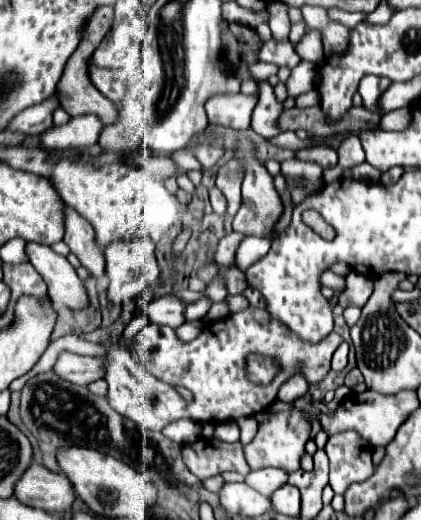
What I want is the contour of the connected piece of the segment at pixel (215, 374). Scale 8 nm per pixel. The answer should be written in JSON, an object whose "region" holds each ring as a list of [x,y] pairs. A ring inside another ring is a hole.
{"region":[[[249,305],[243,311],[205,325],[199,337],[189,343],[181,341],[169,327],[157,327],[157,377],[191,391],[193,399],[187,401],[187,415],[193,421],[235,421],[265,411],[277,399],[279,387],[299,373],[309,385],[321,383],[331,371],[333,351],[341,341],[341,335],[333,331],[321,345],[301,345],[301,341],[297,341],[297,337],[293,337],[293,333],[289,333],[277,319],[269,317],[265,309]],[[249,353],[281,357],[281,373],[269,385],[249,383],[245,377],[245,357]]]}

